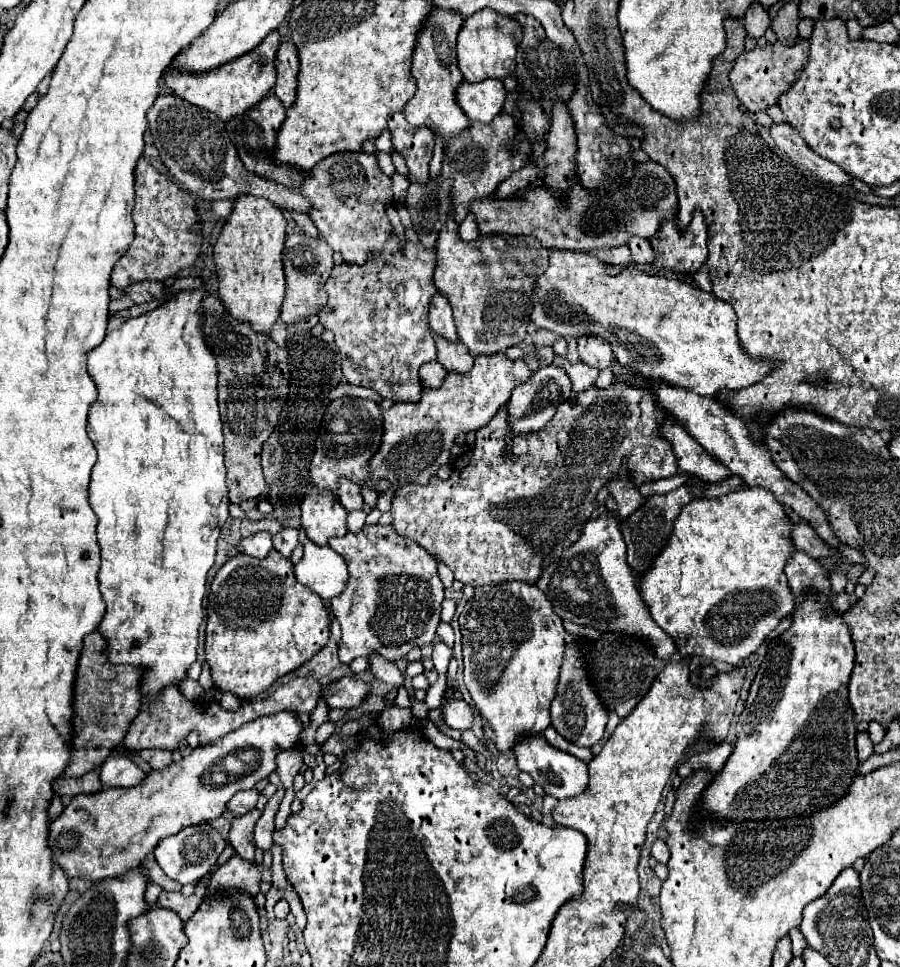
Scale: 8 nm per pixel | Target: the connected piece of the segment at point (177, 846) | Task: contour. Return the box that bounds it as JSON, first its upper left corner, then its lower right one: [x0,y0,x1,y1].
[155,824,225,884]

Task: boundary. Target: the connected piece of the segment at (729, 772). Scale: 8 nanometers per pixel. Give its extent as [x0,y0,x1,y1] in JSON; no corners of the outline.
[697,596,859,822]

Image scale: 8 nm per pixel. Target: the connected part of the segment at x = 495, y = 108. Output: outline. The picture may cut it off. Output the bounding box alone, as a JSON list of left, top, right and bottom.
[457,80,507,122]

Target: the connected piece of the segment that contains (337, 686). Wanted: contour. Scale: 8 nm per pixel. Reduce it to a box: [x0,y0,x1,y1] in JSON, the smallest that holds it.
[321,678,369,708]

